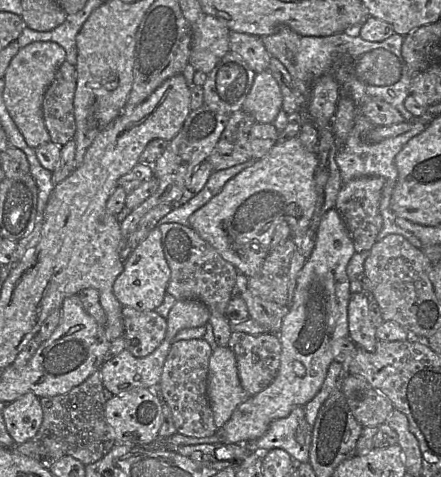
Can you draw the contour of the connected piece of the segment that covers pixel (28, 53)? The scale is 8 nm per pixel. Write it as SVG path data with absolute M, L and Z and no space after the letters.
M32 42L20 48L3 77L3 100L6 109L27 145L33 149L50 142L50 135L44 123L42 103L47 88L65 60L66 52L56 42Z

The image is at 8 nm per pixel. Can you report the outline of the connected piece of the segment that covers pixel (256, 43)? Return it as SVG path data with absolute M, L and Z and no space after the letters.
M230 31L229 49L239 55L255 73L268 70L271 56L261 37Z

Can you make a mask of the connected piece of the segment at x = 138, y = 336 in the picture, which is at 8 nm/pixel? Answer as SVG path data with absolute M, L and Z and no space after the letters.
M123 306L122 318L126 349L135 357L149 355L165 338L167 321L154 310L140 311Z

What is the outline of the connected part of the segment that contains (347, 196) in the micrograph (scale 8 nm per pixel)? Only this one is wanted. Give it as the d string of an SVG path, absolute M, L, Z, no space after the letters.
M379 176L360 177L342 185L335 209L340 213L353 240L355 252L370 251L382 227L379 205L385 179Z

